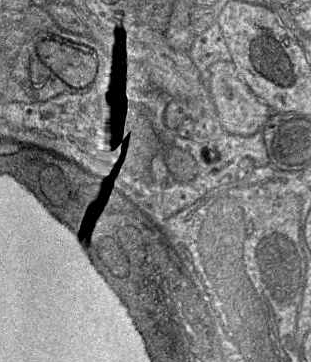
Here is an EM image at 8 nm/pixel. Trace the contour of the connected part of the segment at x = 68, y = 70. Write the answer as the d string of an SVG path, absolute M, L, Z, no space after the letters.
M52 39L39 40L36 52L39 59L67 86L81 89L92 83L95 64L85 52Z

